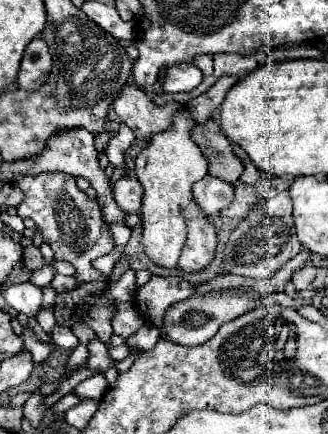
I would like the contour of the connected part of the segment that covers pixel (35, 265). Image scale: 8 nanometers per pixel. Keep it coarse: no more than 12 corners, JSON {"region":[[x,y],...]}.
{"region":[[38,246],[24,248],[24,264],[32,272],[46,264]]}

